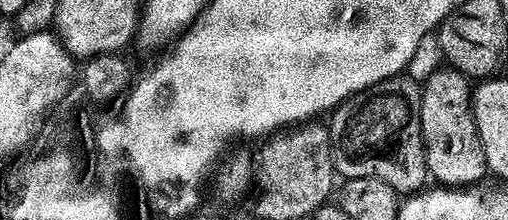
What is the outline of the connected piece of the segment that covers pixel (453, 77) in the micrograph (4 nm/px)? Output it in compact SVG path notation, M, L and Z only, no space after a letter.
M441 68L435 71L423 85L420 95L420 123L424 137L424 155L428 161L428 173L433 179L437 178L439 185L444 188L468 188L480 177L485 177L484 153L482 140L478 140L478 128L472 115L472 92L470 79L467 74L453 68Z

